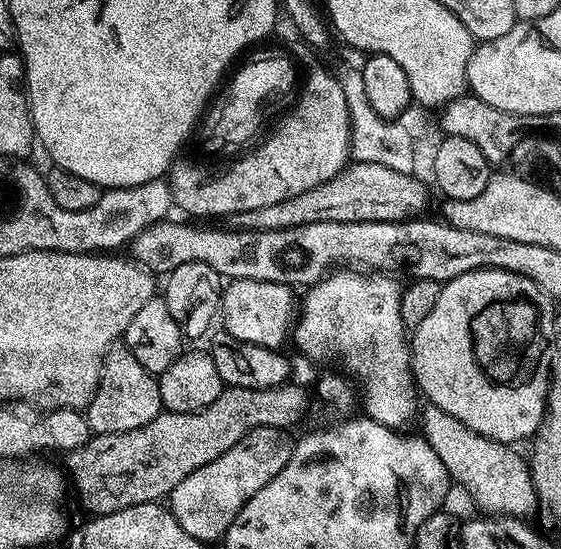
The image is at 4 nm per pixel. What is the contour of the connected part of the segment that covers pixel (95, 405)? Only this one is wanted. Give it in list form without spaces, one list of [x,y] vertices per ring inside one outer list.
[[[119,340],[106,349],[102,361],[102,371],[96,392],[90,405],[85,407],[86,422],[94,434],[111,434],[112,432],[128,432],[132,428],[140,428],[148,424],[157,414],[163,413],[164,407],[160,400],[158,378],[149,374],[132,356],[125,341]]]

